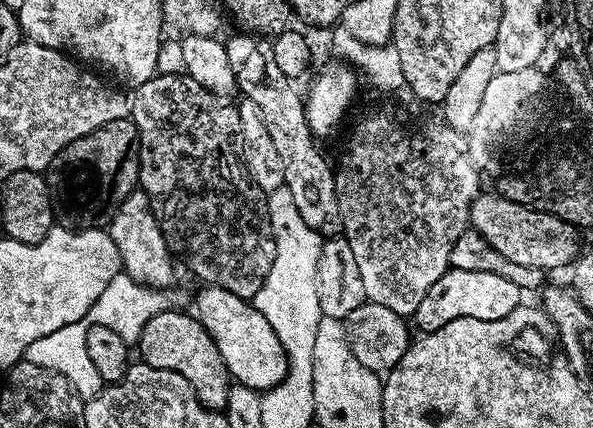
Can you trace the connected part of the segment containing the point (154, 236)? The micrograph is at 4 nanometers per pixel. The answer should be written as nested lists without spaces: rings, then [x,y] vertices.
[[[143,191],[132,192],[117,207],[107,222],[106,232],[114,239],[123,272],[127,273],[130,279],[151,289],[167,289],[177,280],[176,269],[172,266],[173,254],[159,223],[156,222],[156,216],[152,214],[150,199]]]

